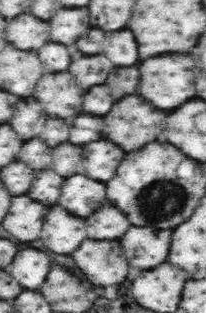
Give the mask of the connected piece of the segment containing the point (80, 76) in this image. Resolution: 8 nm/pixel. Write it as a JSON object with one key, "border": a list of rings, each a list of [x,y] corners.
{"border":[[[73,45],[69,47],[69,51],[73,55],[69,71],[73,73],[75,81],[81,87],[91,87],[91,85],[105,83],[105,79],[107,79],[109,71],[113,69],[113,65],[103,53],[101,55],[83,55]]]}

